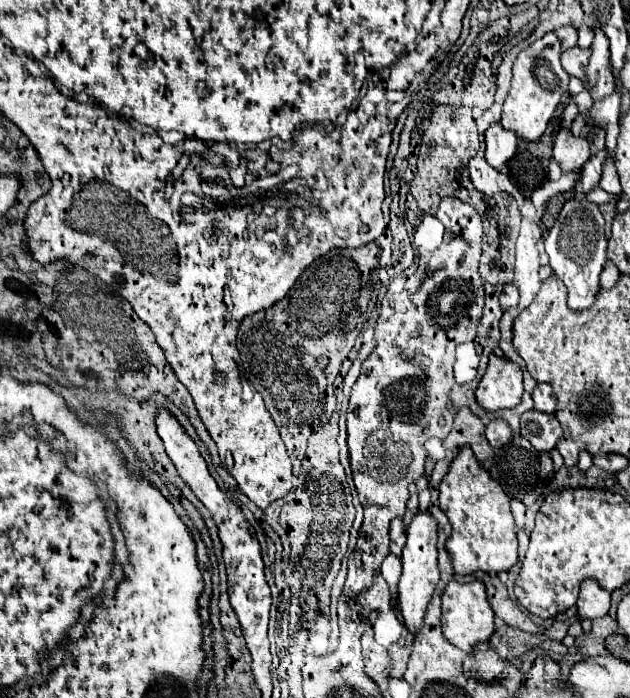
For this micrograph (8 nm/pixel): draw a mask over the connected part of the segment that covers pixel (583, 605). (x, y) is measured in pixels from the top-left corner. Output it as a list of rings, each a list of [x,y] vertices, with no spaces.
[[[586,579],[580,587],[580,597],[576,603],[576,613],[580,619],[598,619],[604,617],[610,609],[610,593],[602,589],[596,581]]]

